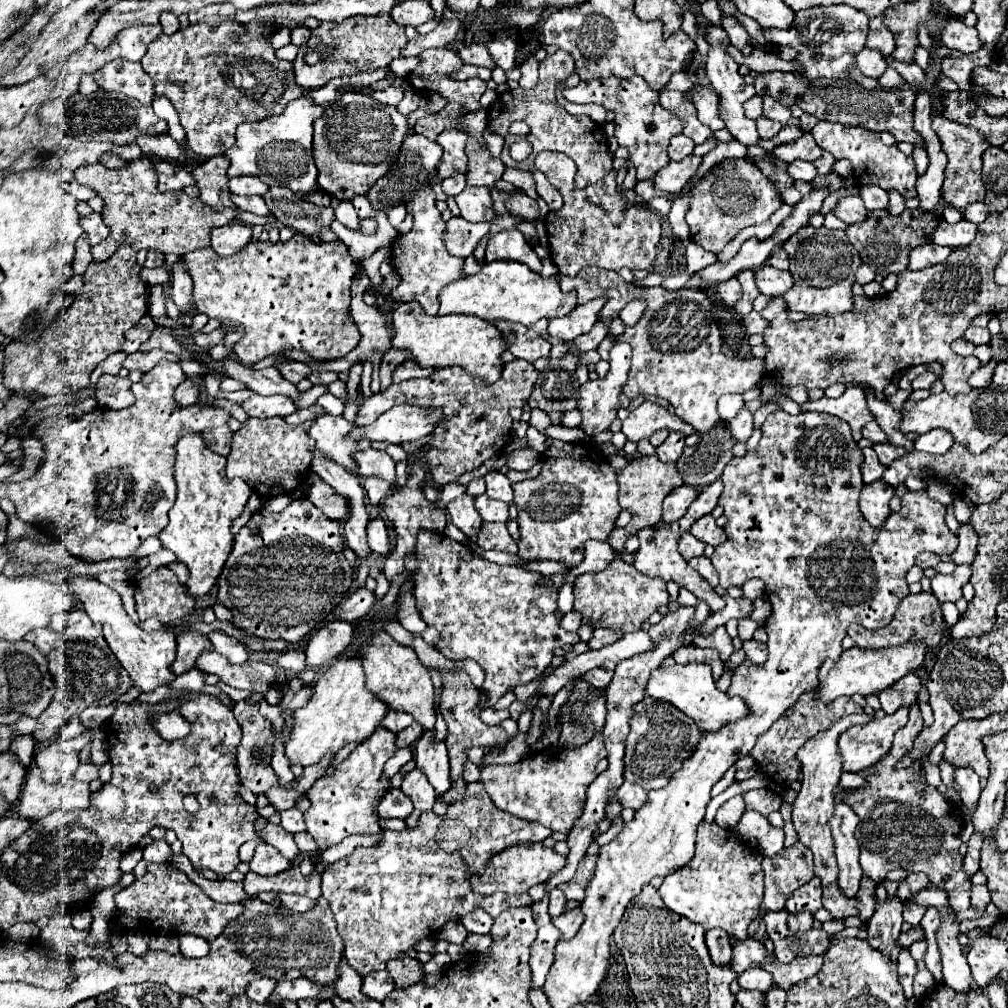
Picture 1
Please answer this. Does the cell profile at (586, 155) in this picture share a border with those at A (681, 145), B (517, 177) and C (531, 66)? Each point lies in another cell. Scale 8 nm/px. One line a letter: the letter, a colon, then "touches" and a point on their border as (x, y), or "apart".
A: apart
B: touches (531, 174)
C: touches (535, 83)

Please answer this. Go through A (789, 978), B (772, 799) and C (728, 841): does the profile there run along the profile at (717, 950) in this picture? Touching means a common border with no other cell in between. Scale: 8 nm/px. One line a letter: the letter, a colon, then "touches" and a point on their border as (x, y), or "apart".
A: apart
B: apart
C: touches (719, 928)

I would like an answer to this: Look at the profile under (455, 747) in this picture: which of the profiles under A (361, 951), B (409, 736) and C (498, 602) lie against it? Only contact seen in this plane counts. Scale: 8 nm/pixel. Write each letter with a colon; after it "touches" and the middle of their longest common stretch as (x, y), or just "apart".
A: touches (463, 795)
B: apart
C: touches (478, 700)

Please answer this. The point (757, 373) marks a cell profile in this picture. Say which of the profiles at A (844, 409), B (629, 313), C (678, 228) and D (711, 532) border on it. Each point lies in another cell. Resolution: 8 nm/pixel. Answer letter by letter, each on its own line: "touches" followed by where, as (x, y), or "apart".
A: apart
B: touches (642, 312)
C: apart
D: apart

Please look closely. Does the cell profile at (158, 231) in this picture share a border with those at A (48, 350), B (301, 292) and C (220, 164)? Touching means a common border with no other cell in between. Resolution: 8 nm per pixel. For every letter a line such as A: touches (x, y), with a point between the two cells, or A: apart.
A: touches (115, 251)
B: touches (196, 249)
C: touches (210, 208)

